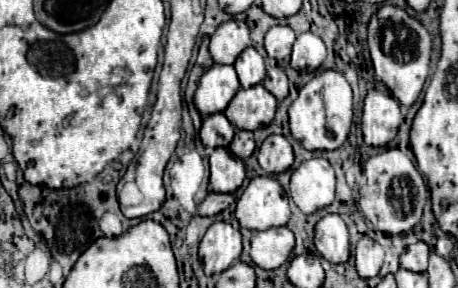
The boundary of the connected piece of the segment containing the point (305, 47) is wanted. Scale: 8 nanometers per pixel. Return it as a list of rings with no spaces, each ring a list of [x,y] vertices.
[[[304,32],[298,36],[292,48],[292,62],[290,66],[296,70],[310,70],[314,72],[326,58],[326,46],[320,36],[312,32]]]

